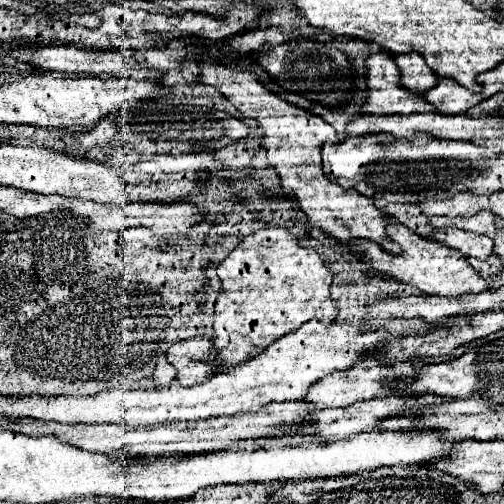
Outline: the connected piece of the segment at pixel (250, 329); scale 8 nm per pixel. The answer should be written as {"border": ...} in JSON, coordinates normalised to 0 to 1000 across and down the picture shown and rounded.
{"border":[[[520,450],[492,470],[484,470],[468,494],[433,526],[433,550],[440,558],[440,577],[429,593],[425,611],[425,681],[429,720],[444,732],[488,716],[488,708],[524,696],[552,669],[591,653],[615,633],[631,633],[643,645],[655,645],[667,625],[667,601],[655,593],[659,542],[643,530],[635,506],[623,494],[595,490],[583,478],[583,466],[563,450]]]}

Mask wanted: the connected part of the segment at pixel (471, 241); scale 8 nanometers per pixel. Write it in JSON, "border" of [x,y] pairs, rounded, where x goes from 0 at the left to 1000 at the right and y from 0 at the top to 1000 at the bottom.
{"border":[[[861,454],[857,470],[897,494],[917,498],[929,510],[964,518],[980,498],[980,478],[968,466],[944,466],[917,454]]]}

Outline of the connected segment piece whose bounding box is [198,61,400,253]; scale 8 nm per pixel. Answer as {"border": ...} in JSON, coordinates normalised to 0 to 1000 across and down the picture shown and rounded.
{"border":[[[397,121],[393,137],[401,165],[437,181],[486,234],[508,236],[524,258],[524,300],[532,331],[496,331],[492,339],[504,355],[530,355],[532,345],[518,345],[518,337],[538,333],[540,327],[556,349],[556,365],[567,389],[587,391],[595,415],[611,427],[611,438],[639,454],[647,466],[671,474],[675,482],[690,482],[698,474],[738,474],[758,486],[762,498],[794,502],[794,486],[766,466],[770,427],[746,415],[734,391],[710,383],[706,375],[679,375],[641,343],[637,292],[645,284],[667,286],[675,280],[657,248],[635,230],[569,204],[540,185],[496,137],[425,121]]]}

